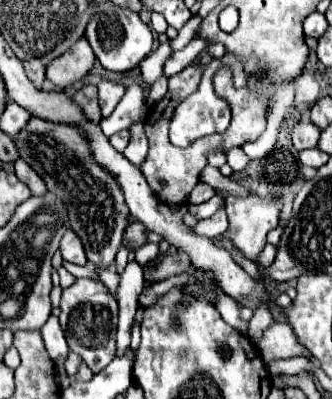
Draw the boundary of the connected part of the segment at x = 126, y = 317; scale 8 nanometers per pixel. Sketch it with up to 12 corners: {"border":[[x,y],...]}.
{"border":[[126,265],[118,287],[116,355],[130,347],[138,295],[144,289],[142,267]]}

